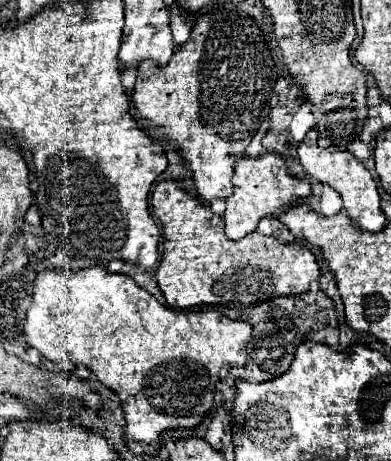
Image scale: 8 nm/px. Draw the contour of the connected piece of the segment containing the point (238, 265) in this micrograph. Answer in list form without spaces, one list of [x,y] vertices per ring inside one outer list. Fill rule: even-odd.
[[[165,179],[155,187],[151,205],[163,227],[163,257],[155,275],[159,289],[173,309],[195,305],[247,309],[277,295],[305,293],[311,281],[317,281],[321,275],[313,251],[303,245],[281,243],[259,231],[239,241],[229,239],[223,231],[223,217],[179,187],[175,179]]]

